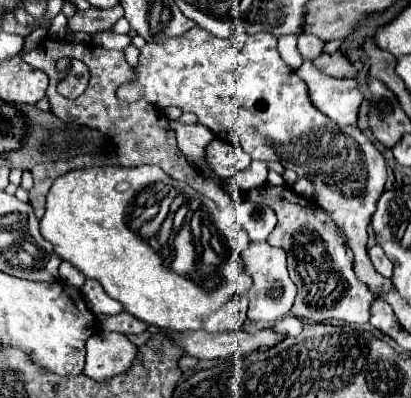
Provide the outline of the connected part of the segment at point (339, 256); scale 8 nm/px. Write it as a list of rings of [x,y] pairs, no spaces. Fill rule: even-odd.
[[[264,184],[246,192],[246,198],[272,208],[278,216],[278,224],[272,230],[268,244],[280,246],[288,254],[290,278],[298,288],[290,314],[310,322],[344,320],[364,326],[370,320],[370,304],[376,296],[358,280],[354,272],[354,254],[330,214],[326,214],[314,200],[296,194],[288,186],[274,188]]]

